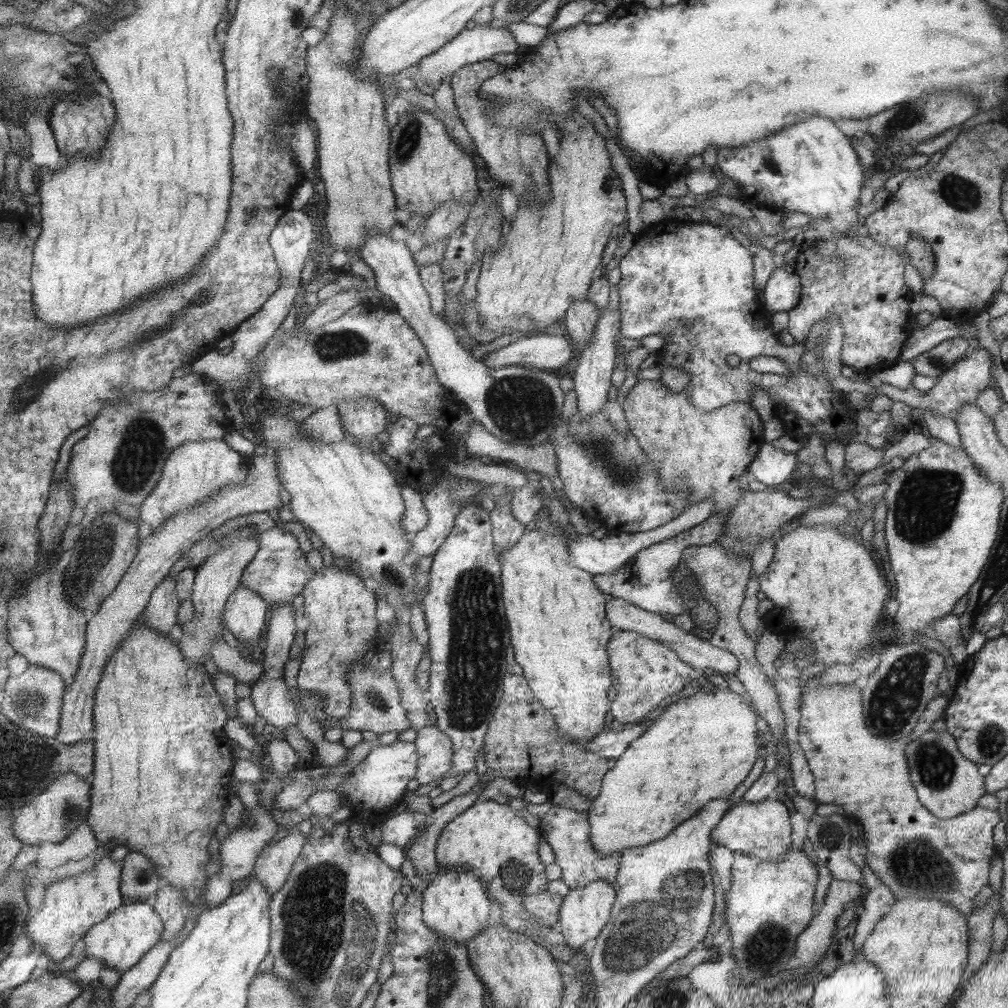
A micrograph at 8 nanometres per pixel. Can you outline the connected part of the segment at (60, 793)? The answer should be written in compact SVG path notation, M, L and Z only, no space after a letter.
M73 771L65 773L63 777L55 780L49 790L29 801L15 816L13 829L15 835L23 844L36 844L39 846L47 841L60 843L67 840L75 829L87 822L92 805L92 785L83 777Z

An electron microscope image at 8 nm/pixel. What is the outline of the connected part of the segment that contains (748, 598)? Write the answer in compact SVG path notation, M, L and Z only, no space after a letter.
M751 572L749 574L749 580L746 584L743 600L741 606L739 606L739 612L737 613L737 620L739 621L743 631L749 639L756 641L761 636L765 627L761 618L756 614L756 606L758 599L756 593L759 590L758 578Z

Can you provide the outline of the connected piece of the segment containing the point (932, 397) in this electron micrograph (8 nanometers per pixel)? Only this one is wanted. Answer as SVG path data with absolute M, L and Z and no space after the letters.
M972 343L968 354L965 354L961 359L957 359L951 369L943 372L943 375L935 380L935 384L925 394L912 386L907 389L897 389L887 383L876 384L877 394L887 396L894 402L903 402L911 410L917 410L918 414L925 409L929 409L931 413L935 411L935 413L943 415L943 417L949 417L955 422L959 405L974 403L979 396L979 392L983 391L989 384L991 365L989 352Z

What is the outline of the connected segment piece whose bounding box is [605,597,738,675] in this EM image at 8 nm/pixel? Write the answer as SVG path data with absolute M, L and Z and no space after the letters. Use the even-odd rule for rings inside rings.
M611 597L605 604L607 621L613 628L619 631L631 631L641 633L644 637L658 641L666 645L678 655L679 660L691 665L691 668L710 668L723 675L726 673L735 675L738 660L730 652L711 646L708 641L698 638L696 635L675 627L673 623L664 621L660 615L641 610L626 600Z

